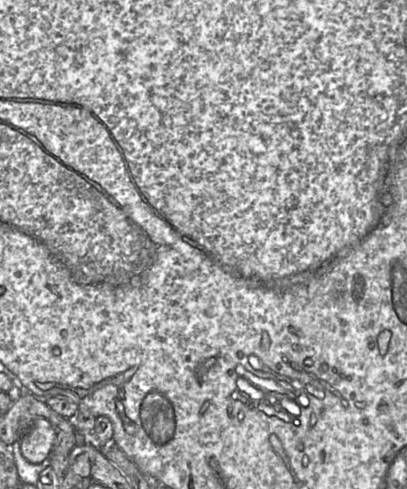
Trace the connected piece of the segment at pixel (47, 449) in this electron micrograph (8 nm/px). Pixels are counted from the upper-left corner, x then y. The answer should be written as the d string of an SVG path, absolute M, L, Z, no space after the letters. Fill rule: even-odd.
M37 417L21 439L21 452L33 464L50 457L57 437L57 429L44 417Z

